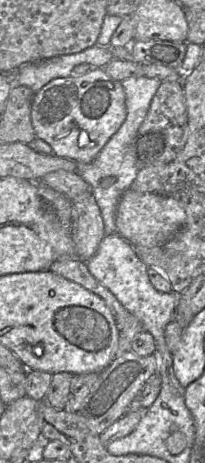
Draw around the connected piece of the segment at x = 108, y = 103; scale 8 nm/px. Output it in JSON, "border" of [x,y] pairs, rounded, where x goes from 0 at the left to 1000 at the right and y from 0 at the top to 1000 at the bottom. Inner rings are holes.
{"border":[[[449,147],[395,164],[273,168],[171,201],[151,225],[151,263],[176,296],[244,313],[259,333],[376,354],[444,352],[615,255],[610,201],[585,175],[532,164],[507,147]]]}

